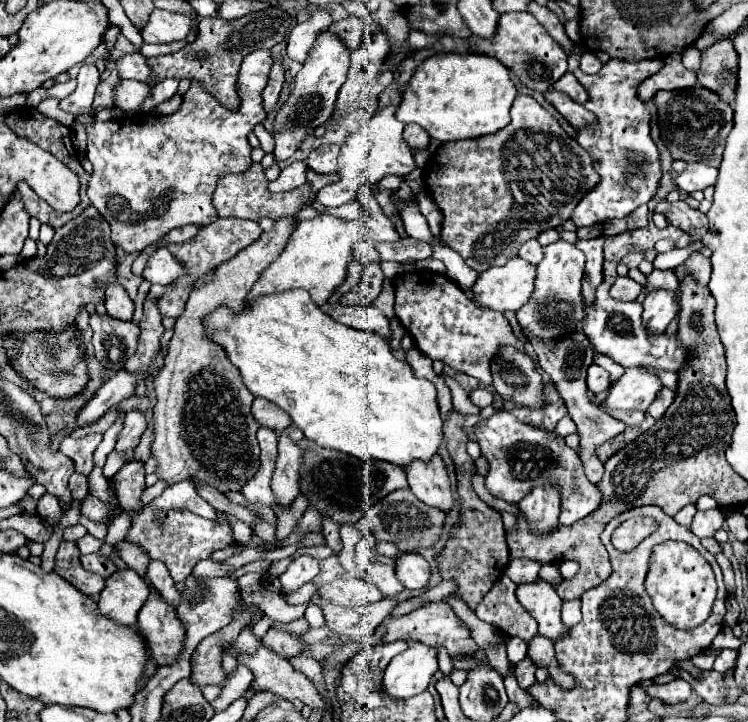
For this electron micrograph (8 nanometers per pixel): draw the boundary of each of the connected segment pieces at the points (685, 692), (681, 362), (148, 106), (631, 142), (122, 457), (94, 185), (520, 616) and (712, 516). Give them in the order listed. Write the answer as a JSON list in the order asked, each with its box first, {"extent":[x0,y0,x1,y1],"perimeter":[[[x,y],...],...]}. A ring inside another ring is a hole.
[{"extent":[648,678,692,704],"perimeter":[[[676,678],[676,680],[672,680],[668,684],[662,684],[662,686],[650,684],[650,688],[648,688],[648,694],[652,698],[662,700],[664,704],[684,702],[690,696],[690,692],[692,692],[692,686],[686,680],[682,680],[682,678]]]},{"extent":[584,282,690,372],"perimeter":[[[602,282],[596,290],[596,306],[584,306],[586,310],[586,320],[584,320],[584,332],[594,344],[596,352],[602,352],[610,356],[616,364],[624,368],[654,368],[654,370],[670,370],[670,372],[680,372],[680,368],[686,366],[686,360],[690,358],[688,350],[682,348],[678,338],[670,338],[666,334],[656,336],[652,340],[644,328],[642,322],[642,304],[632,300],[632,302],[620,302],[610,296],[610,284]]]},{"extent":[140,78,178,112],"perimeter":[[[168,78],[168,80],[156,84],[156,86],[152,88],[152,96],[148,96],[148,100],[144,100],[144,106],[140,106],[140,110],[142,110],[142,112],[150,112],[156,104],[162,104],[164,100],[170,100],[170,98],[174,96],[176,88],[178,88],[178,82],[172,80],[172,78]]]},{"extent":[570,60,662,228],"perimeter":[[[612,60],[602,66],[598,74],[584,74],[580,68],[574,72],[578,82],[588,92],[588,108],[596,116],[596,124],[588,124],[586,128],[576,130],[576,142],[586,148],[592,156],[592,164],[600,174],[600,182],[592,192],[588,192],[576,210],[572,212],[570,220],[576,228],[586,228],[594,224],[604,224],[614,218],[630,216],[638,206],[648,204],[658,188],[662,178],[660,168],[660,152],[650,138],[650,108],[638,98],[638,86],[660,72],[662,60]]]},{"extent":[103,448,135,479],"perimeter":[[[135,448],[128,450],[124,453],[117,453],[113,451],[107,457],[106,463],[103,468],[103,475],[106,479],[112,477],[127,461],[133,459]]]},{"extent":[74,50,272,252],"perimeter":[[[254,50],[242,60],[238,74],[240,108],[236,112],[220,108],[216,98],[208,96],[198,84],[192,84],[192,88],[184,96],[182,108],[172,116],[154,116],[150,112],[150,114],[134,114],[106,122],[92,120],[90,116],[80,116],[74,120],[78,124],[84,124],[88,132],[86,156],[94,166],[88,184],[88,198],[92,206],[110,224],[112,242],[118,248],[122,248],[124,252],[142,252],[172,228],[180,228],[186,224],[206,226],[218,218],[212,206],[212,192],[218,178],[222,174],[244,172],[252,164],[250,160],[252,146],[248,142],[248,134],[254,130],[258,122],[266,118],[260,94],[266,88],[270,66],[272,58],[268,50]],[[118,196],[124,198],[126,204],[118,204]]]},{"extent":[476,576,538,644],"perimeter":[[[502,576],[482,598],[476,606],[476,616],[502,630],[506,636],[526,640],[526,644],[530,644],[538,632],[536,620],[532,620],[532,616],[516,602],[516,584],[508,576]]]},{"extent":[690,508,724,538],"perimeter":[[[714,508],[714,510],[706,510],[706,512],[696,512],[690,530],[698,538],[708,538],[708,536],[714,536],[714,532],[722,528],[722,524],[724,524],[724,514],[722,514],[722,510]]]}]

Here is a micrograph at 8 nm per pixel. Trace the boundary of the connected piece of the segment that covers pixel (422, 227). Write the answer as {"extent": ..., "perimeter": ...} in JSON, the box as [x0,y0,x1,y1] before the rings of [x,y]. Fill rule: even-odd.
{"extent":[398,200,436,244],"perimeter":[[[400,200],[400,204],[402,204],[402,208],[400,208],[398,214],[400,214],[402,220],[404,220],[406,232],[408,232],[412,238],[420,240],[420,242],[428,242],[428,244],[434,242],[436,238],[434,238],[434,234],[430,232],[428,222],[426,222],[426,218],[420,214],[416,202],[402,202],[402,200]]]}

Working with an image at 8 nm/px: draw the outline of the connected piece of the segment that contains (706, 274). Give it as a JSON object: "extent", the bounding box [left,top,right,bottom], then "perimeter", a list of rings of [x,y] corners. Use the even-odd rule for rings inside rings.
{"extent":[676,252,712,284],"perimeter":[[[694,252],[682,266],[676,268],[676,276],[682,280],[686,274],[692,274],[692,276],[696,276],[696,280],[698,280],[700,284],[708,284],[708,280],[710,280],[710,270],[712,270],[710,260],[704,258],[700,252]]]}

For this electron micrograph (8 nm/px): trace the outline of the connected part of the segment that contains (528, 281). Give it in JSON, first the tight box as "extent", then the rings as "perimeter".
{"extent":[472,258,536,312],"perimeter":[[[522,258],[508,260],[502,268],[490,268],[478,274],[472,286],[472,294],[478,306],[496,312],[516,312],[520,304],[528,300],[534,290],[536,266]]]}

